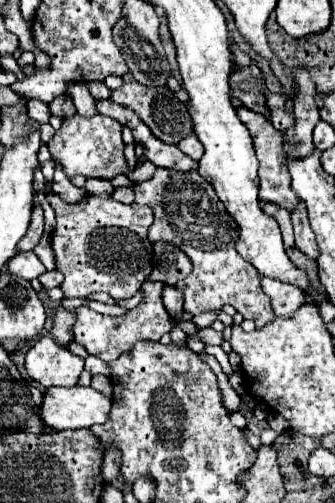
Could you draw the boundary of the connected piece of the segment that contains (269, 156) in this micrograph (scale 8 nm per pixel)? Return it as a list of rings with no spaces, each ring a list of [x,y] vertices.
[[[238,106],[236,108],[242,124],[248,128],[252,140],[254,140],[254,148],[256,148],[256,156],[258,156],[258,162],[260,162],[260,168],[258,168],[258,176],[260,176],[260,200],[264,202],[274,202],[278,206],[284,206],[288,210],[292,210],[296,204],[298,204],[298,196],[294,194],[294,190],[290,188],[290,172],[288,172],[288,166],[286,166],[286,158],[284,158],[284,150],[282,150],[282,144],[284,144],[284,134],[278,132],[270,120],[262,114],[256,114],[252,110],[248,110],[246,106]]]

